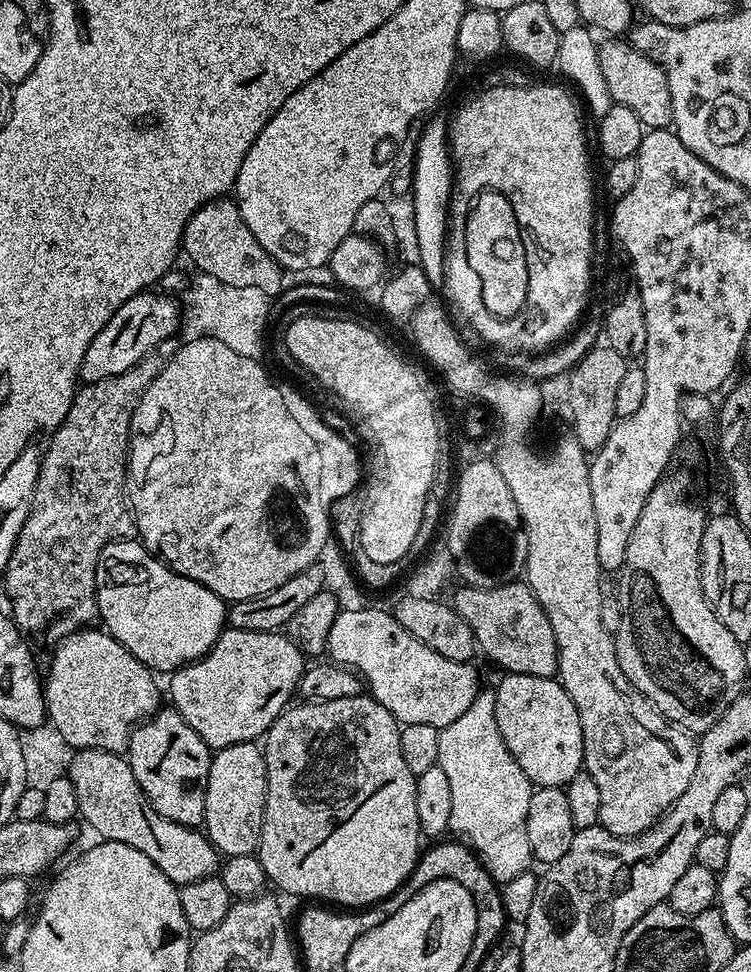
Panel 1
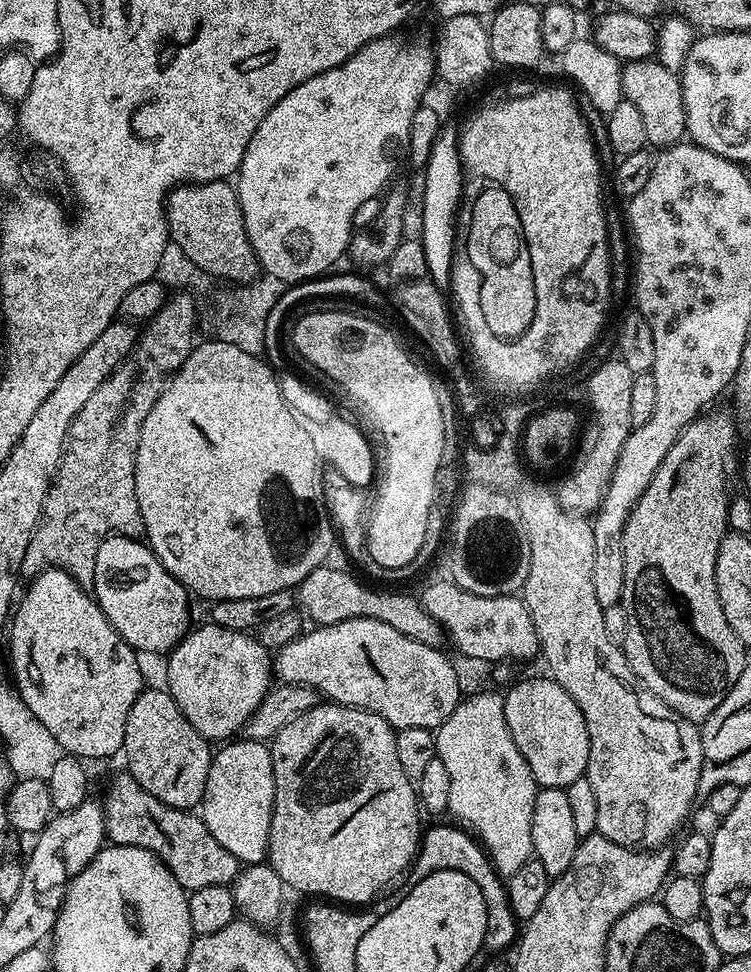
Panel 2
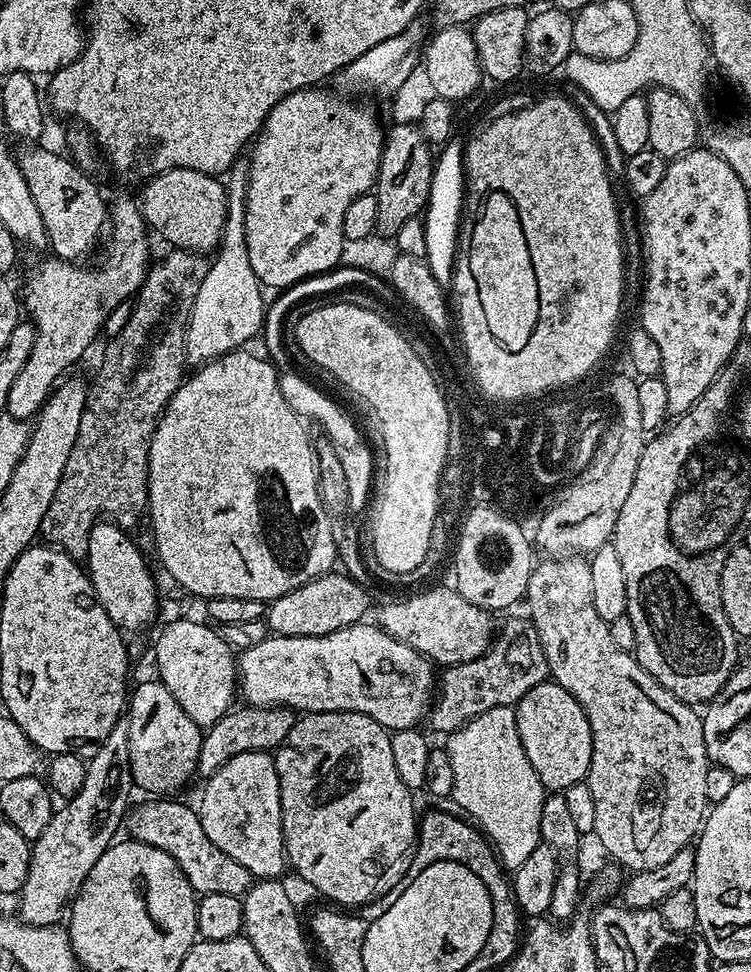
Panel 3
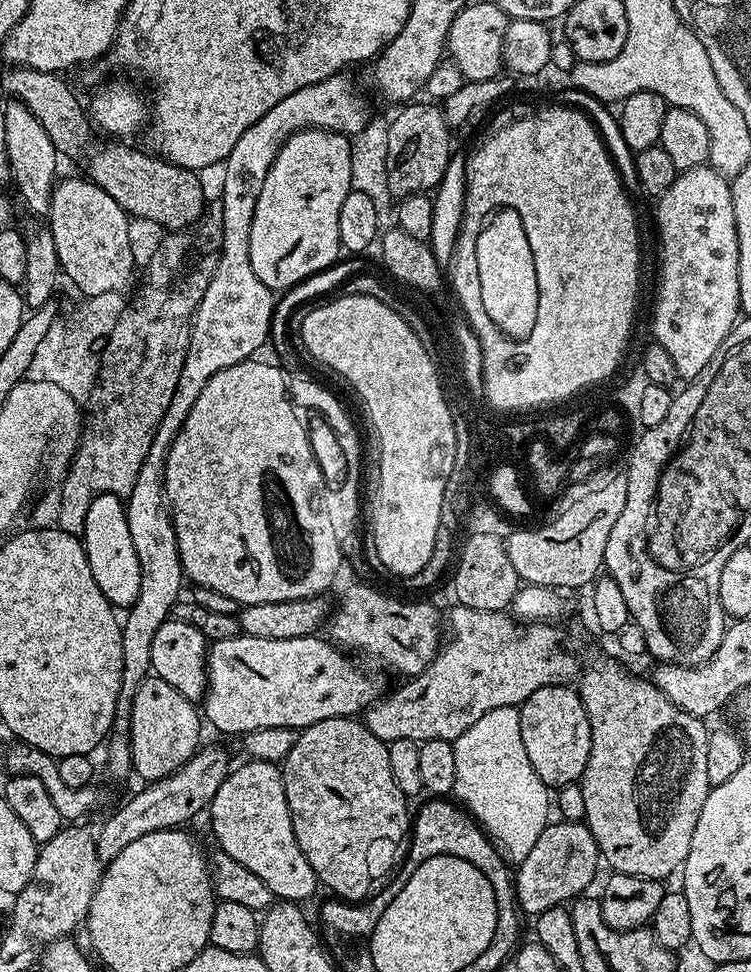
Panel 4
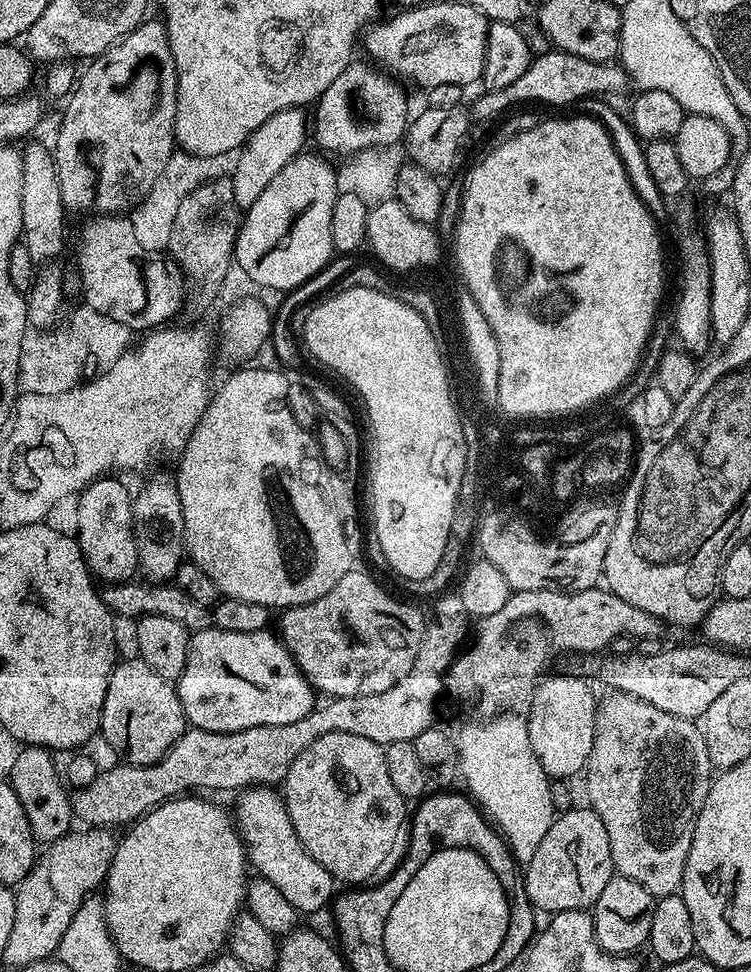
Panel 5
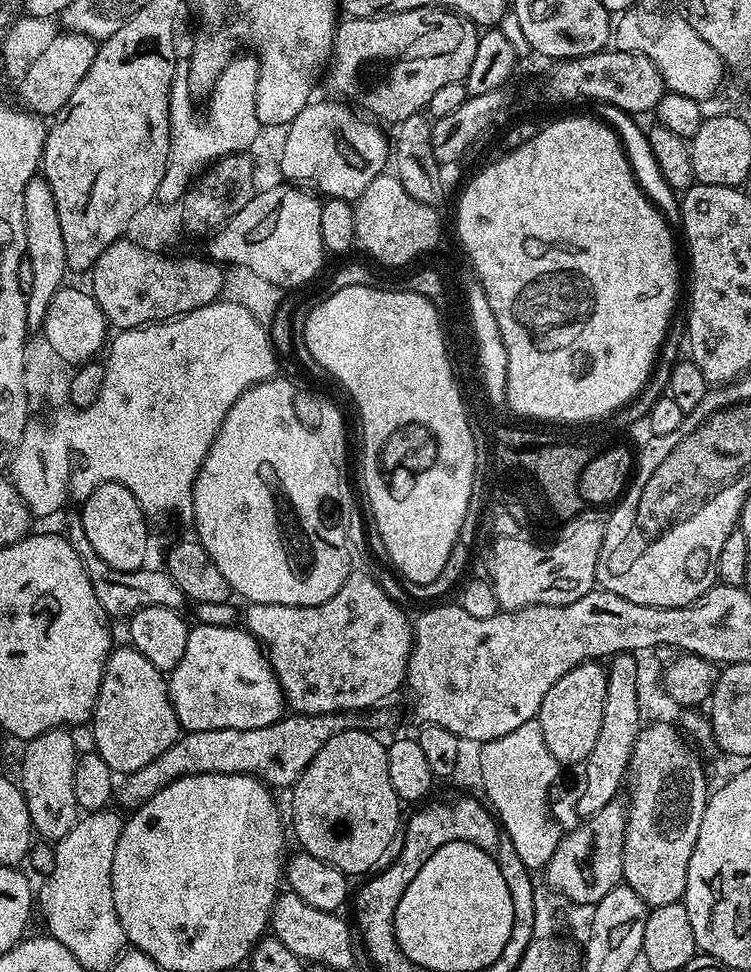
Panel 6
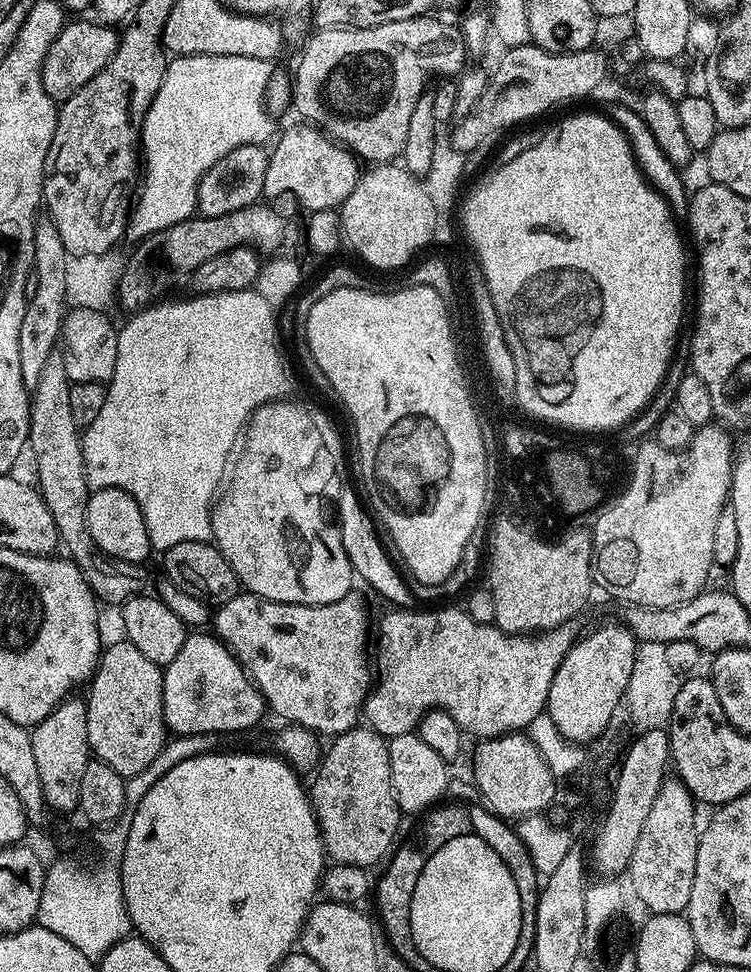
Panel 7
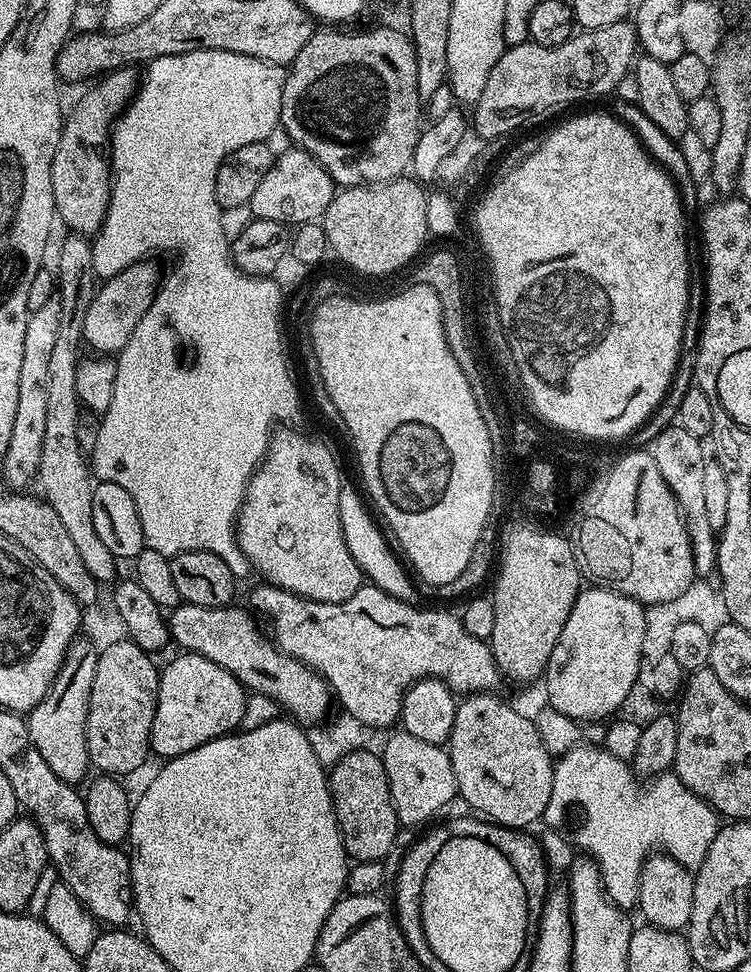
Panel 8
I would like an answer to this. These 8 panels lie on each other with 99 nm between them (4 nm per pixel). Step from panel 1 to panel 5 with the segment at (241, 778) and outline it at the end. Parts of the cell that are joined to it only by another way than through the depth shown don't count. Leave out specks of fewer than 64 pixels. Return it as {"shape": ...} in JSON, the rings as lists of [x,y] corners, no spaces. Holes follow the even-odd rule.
{"shape":[[[253,786],[243,789],[236,798],[234,823],[240,833],[240,839],[244,842],[244,851],[248,854],[249,865],[255,871],[256,868],[260,871],[257,872],[259,879],[274,882],[274,886],[278,886],[278,890],[282,890],[286,902],[290,902],[290,906],[294,906],[297,913],[316,912],[319,908],[324,907],[327,909],[334,896],[332,875],[328,873],[326,866],[322,866],[322,862],[313,858],[306,850],[306,846],[302,846],[302,842],[294,830],[294,822],[290,822],[290,814],[286,810],[281,793],[268,786]]]}

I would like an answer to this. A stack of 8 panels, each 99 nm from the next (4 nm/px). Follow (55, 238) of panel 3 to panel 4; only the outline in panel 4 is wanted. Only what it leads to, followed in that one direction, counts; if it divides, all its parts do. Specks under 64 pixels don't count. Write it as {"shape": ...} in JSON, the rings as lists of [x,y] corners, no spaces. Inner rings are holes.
{"shape":[[[81,178],[81,180],[61,179],[53,188],[50,210],[46,217],[46,227],[53,234],[61,273],[72,279],[73,286],[82,292],[80,294],[85,297],[109,293],[110,291],[124,294],[128,292],[128,287],[130,287],[129,289],[133,287],[132,279],[135,276],[137,279],[138,265],[130,250],[127,229],[129,221],[130,217],[127,212],[122,210],[122,206],[118,206],[118,202],[114,202],[114,198],[110,198],[110,194],[106,194],[106,190],[102,190],[87,178]]]}

